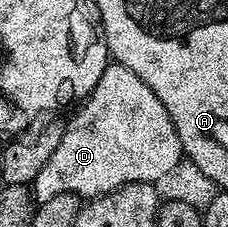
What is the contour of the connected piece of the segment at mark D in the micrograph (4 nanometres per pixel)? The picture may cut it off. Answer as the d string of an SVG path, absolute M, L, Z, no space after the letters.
M108 61L105 72L101 72L101 80L93 88L87 98L82 99L79 111L63 127L60 143L46 161L45 166L37 172L33 183L36 203L49 200L61 193L76 194L82 200L100 198L103 194L113 192L125 184L134 182L162 183L166 174L171 174L184 161L181 140L177 136L177 128L173 128L173 120L169 112L165 112L165 104L157 100L153 88L137 76L137 72L129 72L120 62Z

